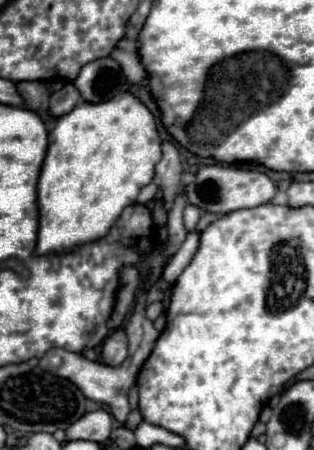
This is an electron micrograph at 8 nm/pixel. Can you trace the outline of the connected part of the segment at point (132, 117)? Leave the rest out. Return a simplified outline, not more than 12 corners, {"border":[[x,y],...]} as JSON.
{"border":[[130,92],[50,132],[34,254],[104,238],[152,182]]}

